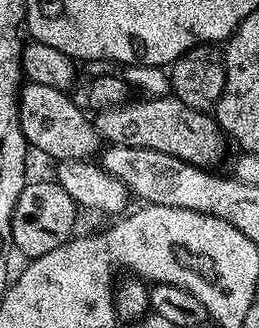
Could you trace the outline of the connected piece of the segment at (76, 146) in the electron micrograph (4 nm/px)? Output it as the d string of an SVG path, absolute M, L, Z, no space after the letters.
M27 82L18 97L18 116L27 144L33 150L35 147L36 150L43 151L53 161L89 160L99 154L100 136L91 116L78 108L66 91Z

